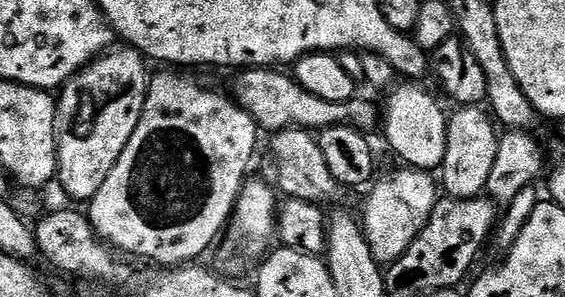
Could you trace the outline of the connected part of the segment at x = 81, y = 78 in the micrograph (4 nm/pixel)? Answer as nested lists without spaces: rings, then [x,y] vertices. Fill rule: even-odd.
[[[116,46],[97,56],[59,89],[56,100],[56,174],[58,184],[64,187],[64,192],[70,199],[90,202],[96,197],[98,190],[102,190],[102,182],[110,178],[110,170],[114,170],[122,150],[126,150],[126,142],[130,142],[130,134],[134,134],[144,113],[150,83],[147,66],[149,67],[145,57],[135,48]]]

